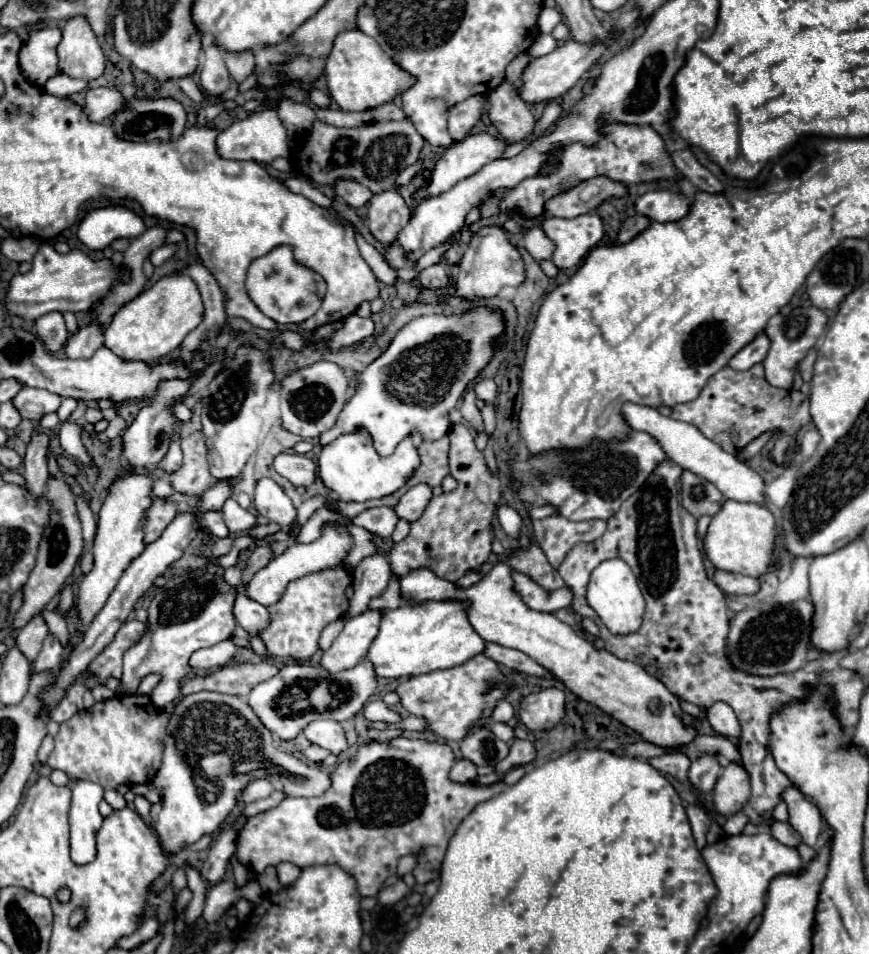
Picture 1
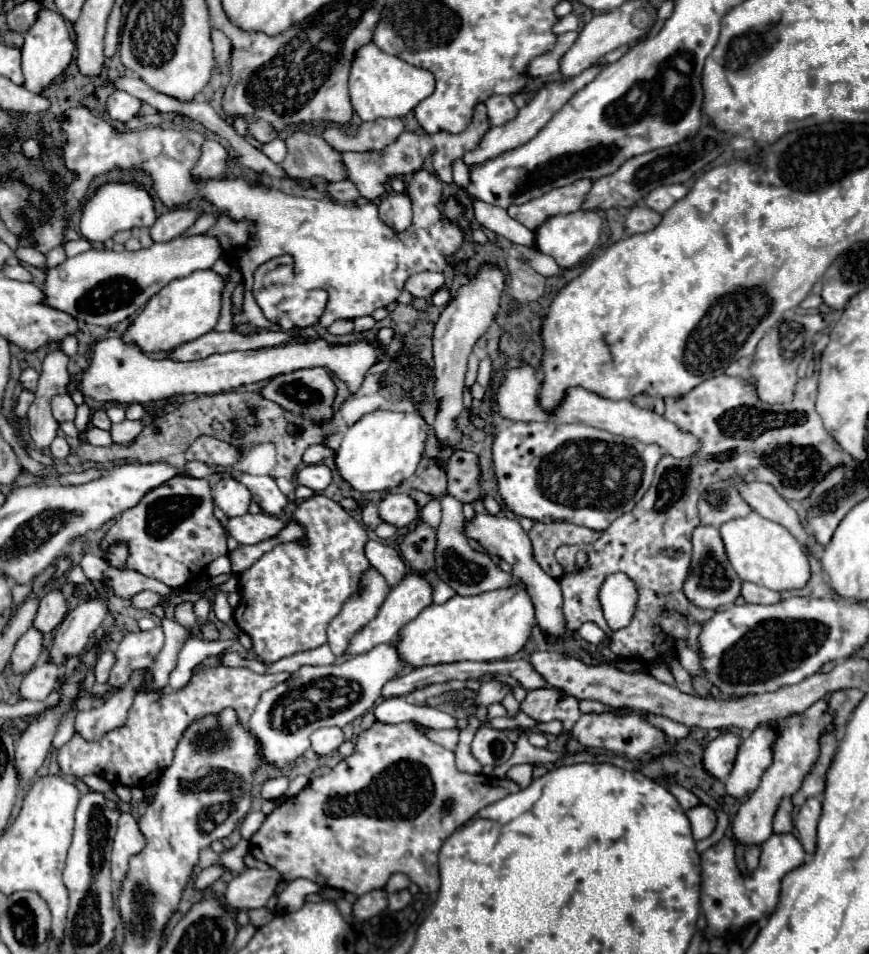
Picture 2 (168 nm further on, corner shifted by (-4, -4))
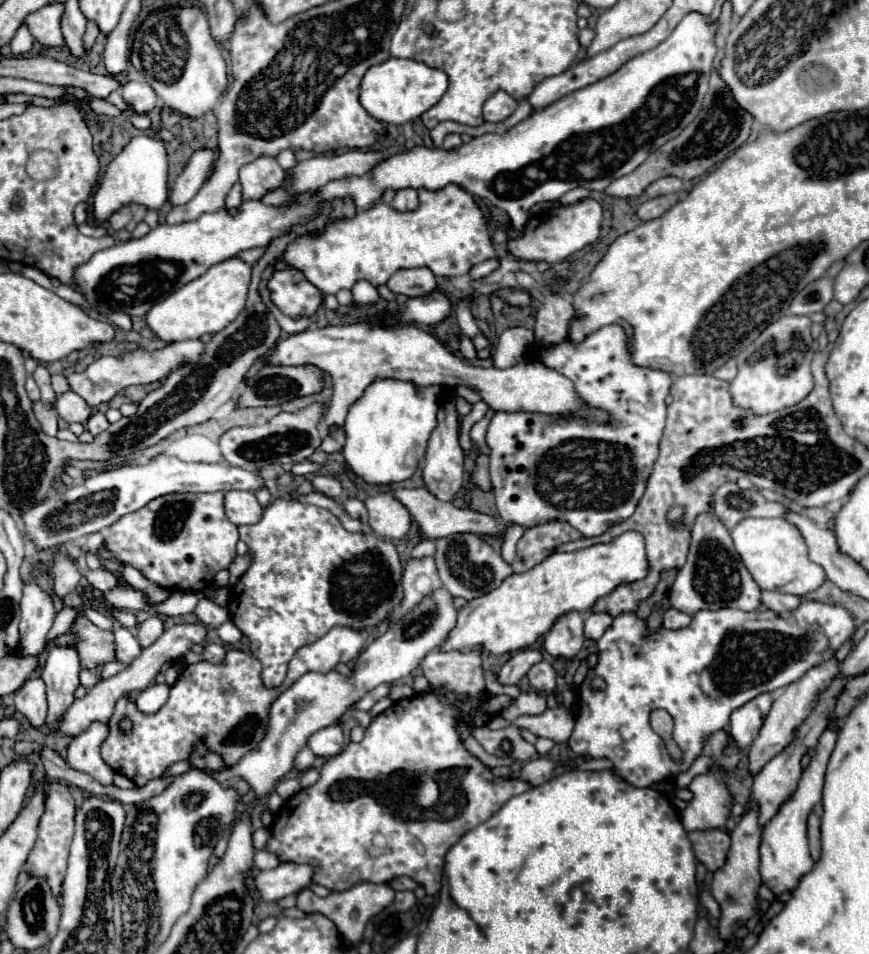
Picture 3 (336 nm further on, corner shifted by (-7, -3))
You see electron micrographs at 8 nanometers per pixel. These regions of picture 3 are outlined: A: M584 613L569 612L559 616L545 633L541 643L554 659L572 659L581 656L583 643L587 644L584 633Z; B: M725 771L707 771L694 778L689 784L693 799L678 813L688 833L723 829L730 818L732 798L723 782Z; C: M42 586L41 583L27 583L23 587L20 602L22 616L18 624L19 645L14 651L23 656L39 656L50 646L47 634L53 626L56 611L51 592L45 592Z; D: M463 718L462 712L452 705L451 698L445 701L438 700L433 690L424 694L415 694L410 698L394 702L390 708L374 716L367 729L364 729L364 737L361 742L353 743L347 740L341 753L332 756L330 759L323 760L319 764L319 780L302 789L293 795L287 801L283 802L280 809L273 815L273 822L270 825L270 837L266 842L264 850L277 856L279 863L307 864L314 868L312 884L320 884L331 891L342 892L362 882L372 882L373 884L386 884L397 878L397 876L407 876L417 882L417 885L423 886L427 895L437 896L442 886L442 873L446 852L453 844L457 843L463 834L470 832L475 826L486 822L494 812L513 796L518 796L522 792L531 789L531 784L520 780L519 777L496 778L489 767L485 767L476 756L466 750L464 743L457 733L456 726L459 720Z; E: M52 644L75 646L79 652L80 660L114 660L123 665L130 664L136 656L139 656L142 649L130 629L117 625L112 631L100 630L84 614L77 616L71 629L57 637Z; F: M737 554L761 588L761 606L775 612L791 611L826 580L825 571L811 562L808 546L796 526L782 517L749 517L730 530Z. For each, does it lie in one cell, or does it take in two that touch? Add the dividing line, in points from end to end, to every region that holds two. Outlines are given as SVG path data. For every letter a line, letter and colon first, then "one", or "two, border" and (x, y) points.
A: one
B: one
C: one
D: one
E: two, border (113, 630), (113, 654), (115, 660)
F: two, border (762, 590), (772, 589), (801, 597)

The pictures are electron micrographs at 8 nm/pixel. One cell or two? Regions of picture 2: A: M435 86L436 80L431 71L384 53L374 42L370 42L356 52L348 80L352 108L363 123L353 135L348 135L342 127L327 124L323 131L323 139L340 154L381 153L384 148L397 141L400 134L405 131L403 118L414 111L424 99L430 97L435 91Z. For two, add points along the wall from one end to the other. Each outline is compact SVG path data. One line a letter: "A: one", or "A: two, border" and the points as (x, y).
A: two, border (402, 120), (397, 117), (381, 117), (363, 122)

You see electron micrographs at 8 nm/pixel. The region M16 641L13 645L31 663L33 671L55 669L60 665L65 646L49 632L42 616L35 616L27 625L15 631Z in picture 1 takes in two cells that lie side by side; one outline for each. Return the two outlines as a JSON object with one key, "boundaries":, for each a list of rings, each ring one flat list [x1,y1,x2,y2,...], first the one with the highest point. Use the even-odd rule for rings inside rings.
{"boundaries":[[[35,616,27,625,15,631,16,641,13,645,33,664,38,653,42,650,44,639,49,635,48,627,42,616]],[[49,632,49,635,44,639,42,650,38,653,34,663,31,664,33,671,44,671,58,667,62,661,64,649,65,646,60,643,56,635]]]}

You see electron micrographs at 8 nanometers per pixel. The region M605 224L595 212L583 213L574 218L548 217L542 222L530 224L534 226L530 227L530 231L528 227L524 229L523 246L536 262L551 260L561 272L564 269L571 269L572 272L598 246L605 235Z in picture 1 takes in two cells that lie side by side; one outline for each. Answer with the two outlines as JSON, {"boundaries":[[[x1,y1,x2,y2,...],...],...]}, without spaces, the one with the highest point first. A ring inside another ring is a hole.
{"boundaries":[[[595,212,574,218,548,217,539,222,556,245,551,261,561,272,578,268,605,235,605,224]],[[532,223,534,227,524,229,523,246,532,255,536,262,551,260,554,250,556,250,555,243,550,240,546,233,542,230,539,223]]]}

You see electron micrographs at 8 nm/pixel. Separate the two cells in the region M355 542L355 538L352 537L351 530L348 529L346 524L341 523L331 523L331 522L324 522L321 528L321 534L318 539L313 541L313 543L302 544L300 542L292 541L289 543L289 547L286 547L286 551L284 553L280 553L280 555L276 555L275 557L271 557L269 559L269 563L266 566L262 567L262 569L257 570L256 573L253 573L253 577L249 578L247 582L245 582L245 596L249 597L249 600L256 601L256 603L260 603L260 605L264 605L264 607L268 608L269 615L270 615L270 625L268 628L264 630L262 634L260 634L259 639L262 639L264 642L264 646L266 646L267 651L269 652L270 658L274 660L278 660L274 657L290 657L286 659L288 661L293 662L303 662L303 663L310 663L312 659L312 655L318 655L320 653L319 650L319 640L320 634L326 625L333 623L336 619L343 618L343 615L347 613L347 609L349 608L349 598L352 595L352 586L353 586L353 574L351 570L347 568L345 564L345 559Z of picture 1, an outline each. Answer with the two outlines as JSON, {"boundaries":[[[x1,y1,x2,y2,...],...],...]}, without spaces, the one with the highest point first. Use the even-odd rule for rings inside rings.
{"boundaries":[[[324,522,321,528,321,534,313,543,302,544,292,541,289,547,286,547,284,553,271,557,269,563,262,569,253,573,253,577,245,582,245,596,249,600,256,601,264,607,276,604,282,598,282,594,286,590,286,586,295,579,305,577,310,573,317,573,326,569,336,568,345,564,345,559,355,542,352,537,351,530,346,524]],[[346,564,339,565,336,568,326,569,317,573,310,573,300,579,291,581,282,598,274,605,270,605,268,608,270,615,270,625,260,634,259,639,262,639,264,646,266,646,269,652,270,658,278,660,274,657,290,657,286,659,293,662,310,663,312,655,318,655,320,634,326,625,333,623,336,619,343,618,343,615,347,613,349,608,349,598,352,595,353,586,353,574,351,570,347,568]]]}

